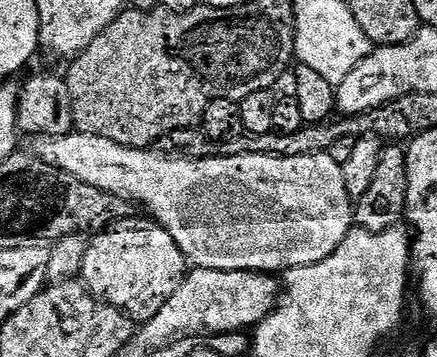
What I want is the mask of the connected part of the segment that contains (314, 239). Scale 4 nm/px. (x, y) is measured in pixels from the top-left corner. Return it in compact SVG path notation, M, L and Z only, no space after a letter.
M73 131L61 137L45 137L35 143L37 144L34 146L36 156L42 158L46 163L74 175L74 179L82 179L82 183L90 183L90 187L98 187L110 195L121 197L123 201L129 203L137 201L138 204L145 205L148 208L147 216L171 235L174 243L178 243L178 247L193 266L201 269L221 269L227 273L250 269L276 275L281 271L322 263L322 259L326 259L326 255L334 255L334 251L338 251L342 239L346 239L346 235L351 233L354 228L354 199L346 189L344 166L334 163L334 159L327 152L298 155L297 157L276 157L273 153L251 153L233 157L186 159L185 157L167 157L164 153L152 149L122 147L118 143L110 143L110 139L102 139L98 135L79 131Z

